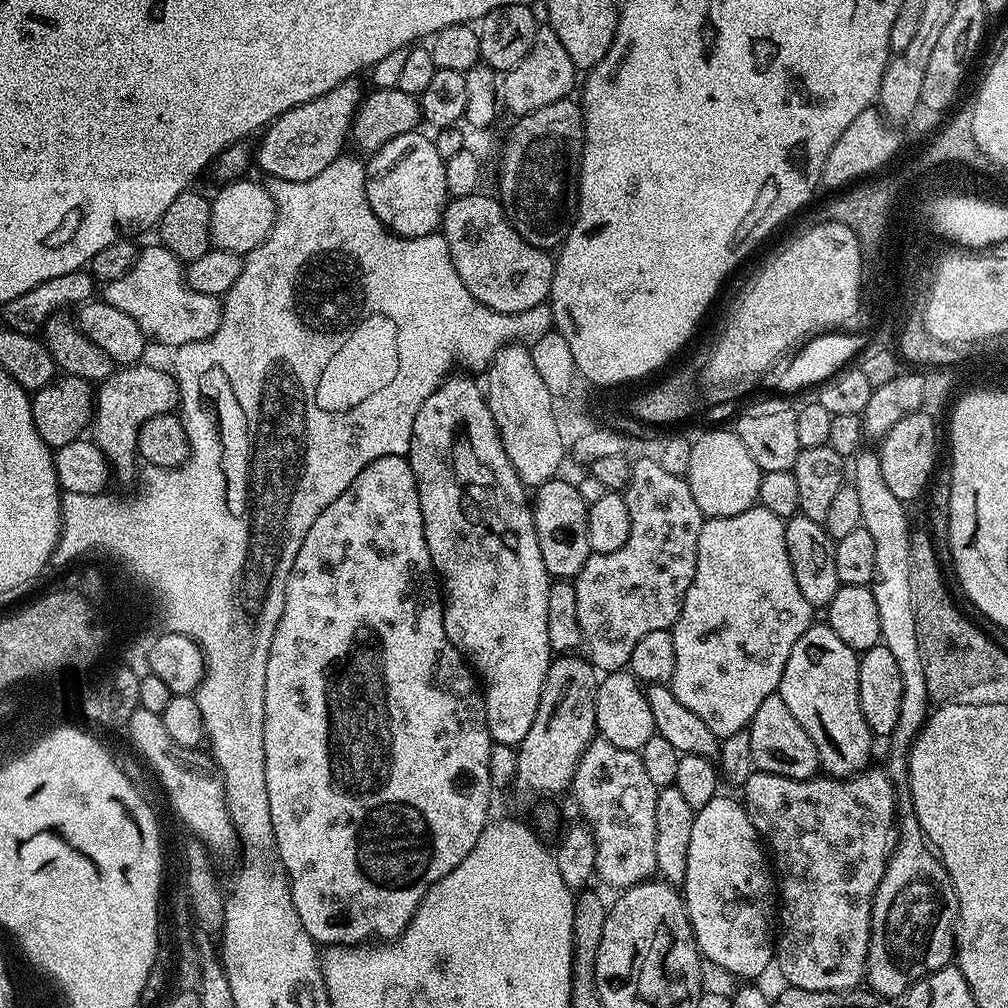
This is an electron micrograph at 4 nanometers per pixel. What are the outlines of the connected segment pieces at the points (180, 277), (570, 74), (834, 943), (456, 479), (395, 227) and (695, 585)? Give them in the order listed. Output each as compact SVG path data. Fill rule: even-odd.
M159 242L148 244L145 248L141 247L136 253L134 266L130 266L130 270L122 274L122 278L114 278L114 282L103 285L102 299L110 306L122 310L122 314L134 318L134 322L138 322L138 330L142 330L142 334L149 341L157 340L160 344L169 344L169 349L172 350L181 348L183 344L211 338L220 329L224 313L221 301L217 297L198 294L198 290L191 288L185 265L169 248Z
M547 26L537 27L534 34L534 46L530 46L530 54L518 62L502 76L502 104L513 112L513 117L519 118L534 110L542 110L542 106L550 106L550 102L571 97L572 87L578 84L578 70L574 62L570 62L570 54L562 42L558 42L558 34Z
M869 766L863 772L847 778L837 778L827 774L817 774L808 780L798 778L782 778L778 774L761 772L750 774L750 778L742 785L742 803L748 812L750 822L756 827L756 833L766 845L771 859L774 861L774 872L778 877L778 888L784 891L784 897L778 900L778 939L774 944L774 964L780 967L784 975L784 984L802 990L815 992L851 992L861 987L866 976L868 947L870 946L870 926L872 925L872 899L878 890L878 882L882 882L884 868L893 848L896 847L898 835L898 792L891 776L883 767Z
M449 375L436 387L434 394L422 402L418 447L409 452L406 459L414 470L418 486L424 537L432 567L442 581L446 638L450 638L482 681L486 722L493 741L519 746L530 731L534 714L538 714L546 670L554 659L546 638L550 577L542 562L542 550L538 550L529 493L502 446L485 393L481 385L479 388L471 380L471 375L456 375Z
M419 130L402 134L398 138L390 138L390 142L382 145L378 151L371 153L366 160L368 181L366 182L366 198L370 202L370 210L388 228L398 236L428 236L441 227L444 218L444 206L450 197L446 190L445 160L438 154L435 143L428 140Z
M753 506L742 510L742 514L733 516L713 516L705 519L702 530L698 534L698 558L696 559L696 569L694 578L686 590L684 600L680 604L680 616L670 631L674 638L674 674L670 681L670 687L674 698L686 706L686 710L691 710L693 714L698 714L706 726L717 738L723 738L730 734L738 734L747 729L749 722L754 718L754 713L758 711L758 706L762 706L765 698L777 695L782 670L786 670L786 658L790 658L790 650L794 650L794 642L806 634L806 630L814 623L814 610L806 598L802 598L802 590L798 590L798 582L794 582L794 570L790 566L790 558L786 554L786 538L784 537L785 521L781 517L770 514L770 510Z

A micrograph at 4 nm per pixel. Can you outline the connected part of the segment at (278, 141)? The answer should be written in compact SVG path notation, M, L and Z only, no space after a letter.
M356 78L342 82L334 86L334 90L302 106L294 106L273 120L259 137L260 149L257 152L255 149L255 163L257 160L261 170L269 172L269 177L290 182L302 182L314 178L314 174L322 174L322 170L345 151L344 143L349 143L352 118L362 99L360 82Z

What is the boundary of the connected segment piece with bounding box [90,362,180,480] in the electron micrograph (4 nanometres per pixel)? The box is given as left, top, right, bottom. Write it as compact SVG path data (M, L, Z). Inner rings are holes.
M149 362L120 366L112 375L99 381L94 392L94 411L90 425L91 439L102 450L111 471L120 480L135 477L138 457L138 430L146 418L173 411L180 402L180 388L171 371L155 368Z

